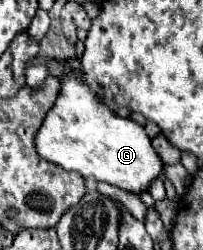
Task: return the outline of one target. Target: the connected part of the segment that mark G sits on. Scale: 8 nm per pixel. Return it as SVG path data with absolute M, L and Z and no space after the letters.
M74 75L62 81L62 91L56 105L48 111L38 135L38 155L66 171L76 171L82 177L94 177L130 193L144 193L152 181L164 175L164 163L152 147L144 127L132 119L116 117L86 85Z

